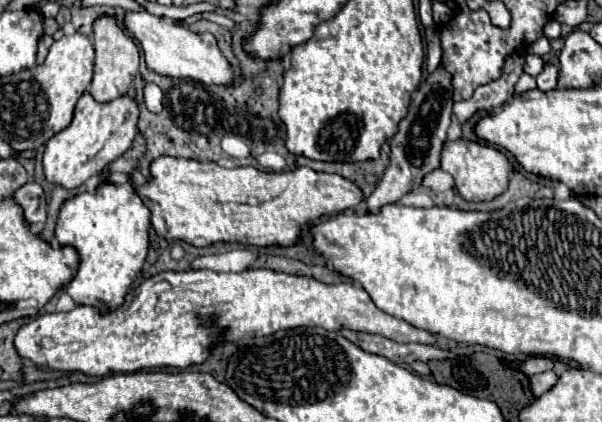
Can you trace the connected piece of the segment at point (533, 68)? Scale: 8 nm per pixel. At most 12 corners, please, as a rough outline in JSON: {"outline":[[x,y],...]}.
{"outline":[[528,55],[524,73],[536,77],[544,67],[538,55]]}

